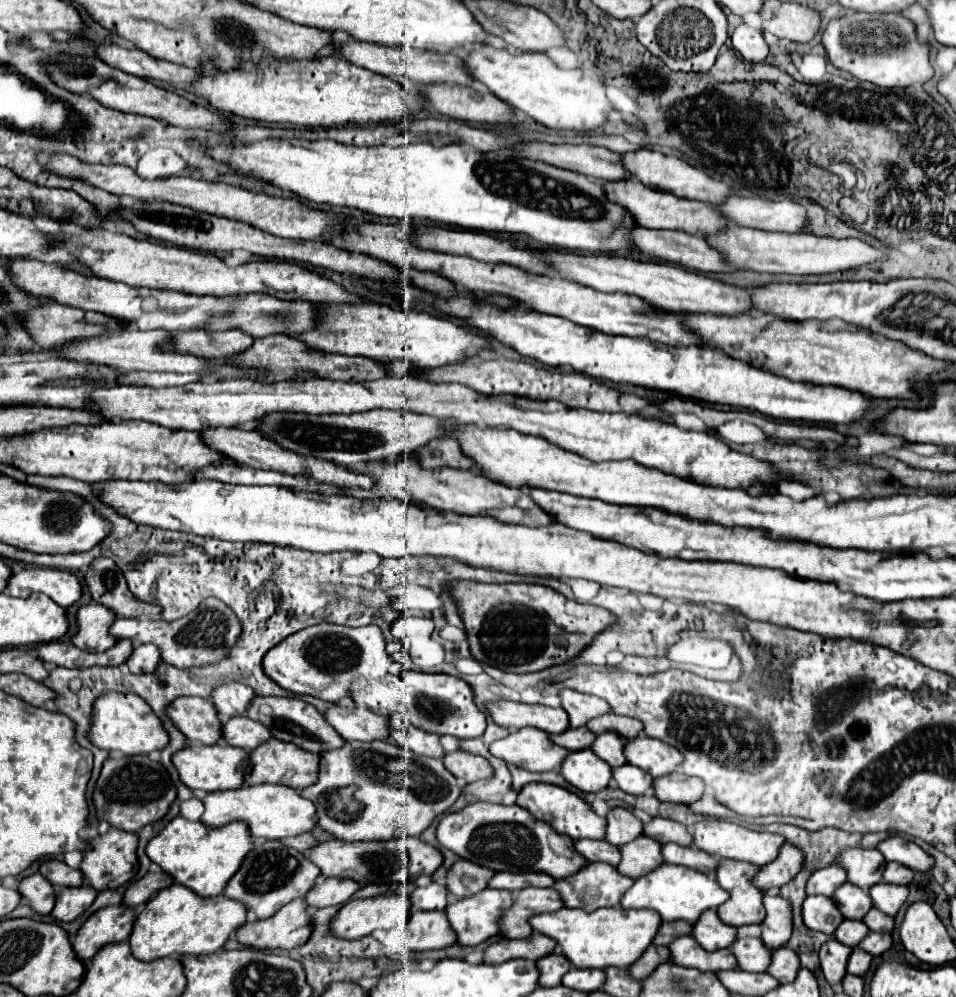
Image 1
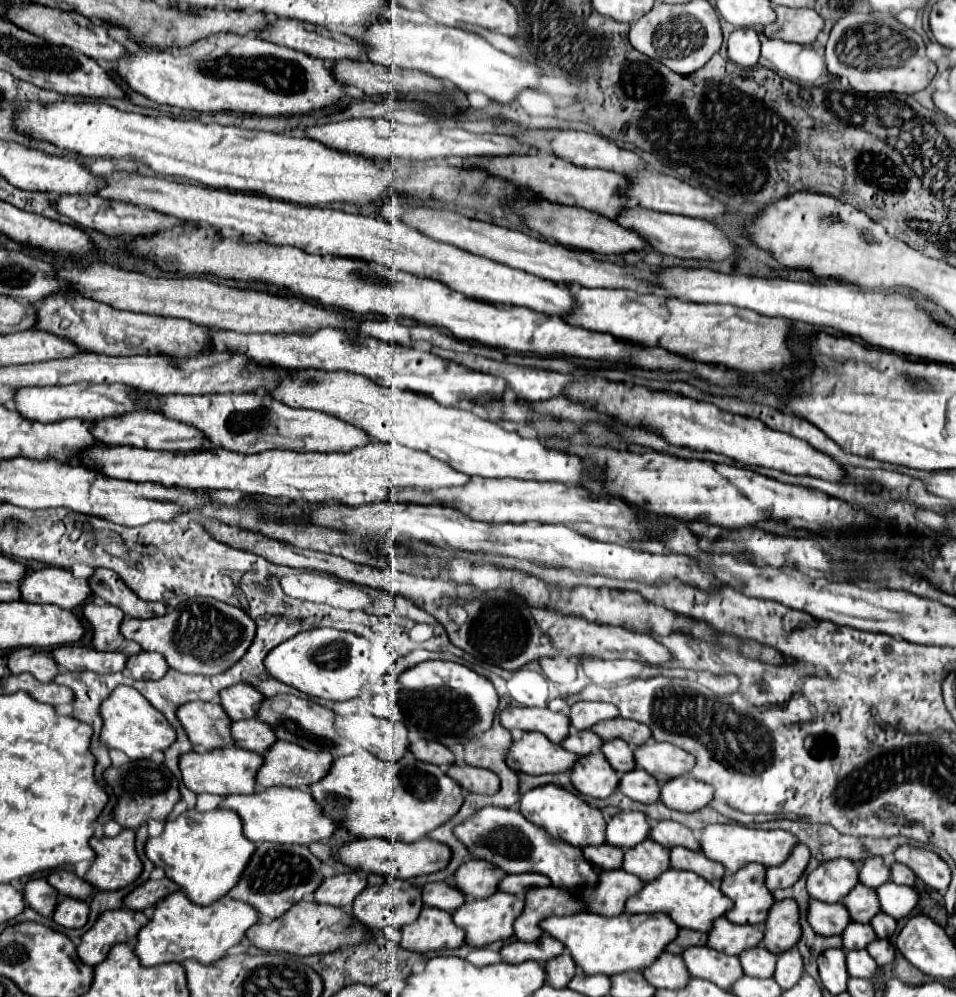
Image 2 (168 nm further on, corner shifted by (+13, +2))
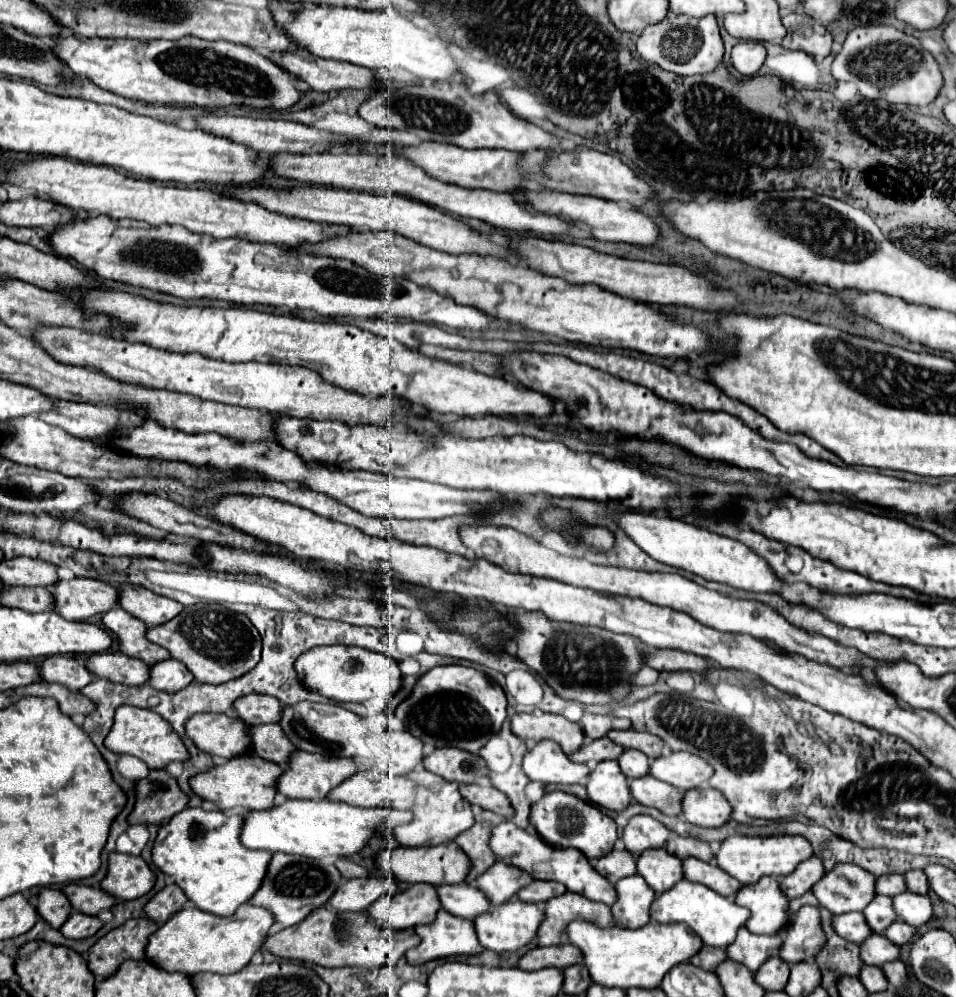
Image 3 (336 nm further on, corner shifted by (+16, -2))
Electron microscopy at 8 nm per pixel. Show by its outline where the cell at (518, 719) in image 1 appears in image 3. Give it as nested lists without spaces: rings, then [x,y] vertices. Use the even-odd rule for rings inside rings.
[[[514,714],[510,718],[512,732],[520,740],[554,740],[562,746],[566,754],[580,750],[584,744],[584,730],[580,724],[574,724],[558,714]]]

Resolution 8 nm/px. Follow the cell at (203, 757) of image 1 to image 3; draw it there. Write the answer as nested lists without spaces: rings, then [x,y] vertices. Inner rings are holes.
[[[244,754],[232,758],[224,766],[216,766],[204,774],[198,774],[190,778],[192,790],[210,802],[216,802],[220,810],[230,810],[230,808],[242,808],[242,810],[266,810],[274,806],[274,796],[276,796],[276,780],[282,776],[282,768],[270,760],[264,760],[254,754]]]

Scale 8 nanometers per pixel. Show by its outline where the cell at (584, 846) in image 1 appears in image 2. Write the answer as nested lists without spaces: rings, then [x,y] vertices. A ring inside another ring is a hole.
[[[609,844],[585,846],[581,850],[583,850],[583,856],[599,870],[617,870],[619,860],[623,860],[623,850],[617,846],[609,846]]]

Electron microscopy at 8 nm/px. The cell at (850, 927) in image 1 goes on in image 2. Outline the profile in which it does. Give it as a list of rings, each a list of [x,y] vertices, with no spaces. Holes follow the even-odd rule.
[[[847,924],[847,928],[841,934],[841,942],[843,942],[843,950],[861,950],[865,948],[871,940],[875,940],[875,932],[871,932],[869,924]]]

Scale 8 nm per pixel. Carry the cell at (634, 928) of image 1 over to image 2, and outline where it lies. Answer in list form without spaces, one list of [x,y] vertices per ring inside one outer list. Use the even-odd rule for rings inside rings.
[[[577,912],[571,916],[549,916],[545,918],[541,924],[541,930],[553,938],[557,938],[571,954],[571,958],[575,960],[577,968],[585,974],[619,974],[625,970],[641,970],[647,964],[651,964],[659,952],[663,952],[665,944],[669,944],[675,936],[677,936],[677,928],[673,920],[669,920],[669,916],[663,914],[619,914],[619,916],[599,916],[599,914],[589,914],[589,912]]]

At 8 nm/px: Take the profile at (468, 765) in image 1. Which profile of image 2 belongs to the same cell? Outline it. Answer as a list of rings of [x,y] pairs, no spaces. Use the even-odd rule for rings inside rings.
[[[455,762],[447,768],[447,776],[451,776],[461,788],[467,792],[479,794],[495,794],[499,790],[499,776],[485,768],[475,768],[465,762]]]

